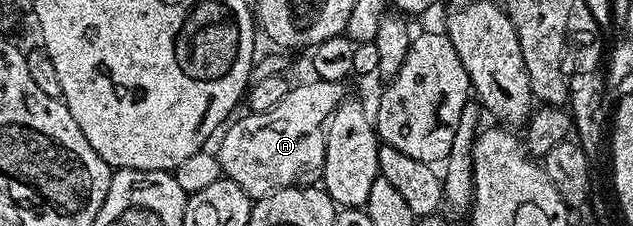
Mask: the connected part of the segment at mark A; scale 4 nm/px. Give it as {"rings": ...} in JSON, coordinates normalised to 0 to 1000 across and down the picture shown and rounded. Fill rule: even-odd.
{"rings":[[[488,350],[483,376],[464,372],[428,491],[389,496],[387,518],[370,531],[348,593],[349,650],[340,677],[351,770],[403,889],[438,836],[499,814],[512,770],[515,695],[512,637],[504,633],[504,575],[539,460],[539,389],[531,358]]]}

